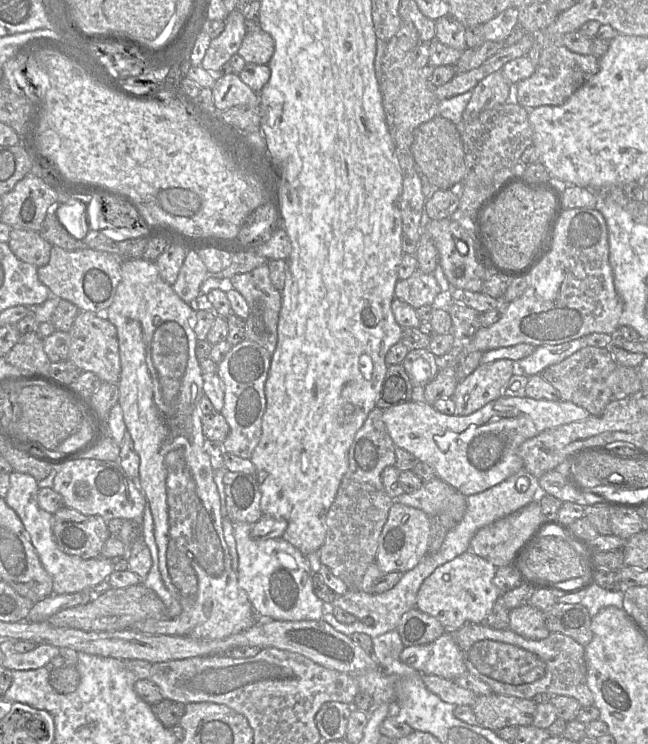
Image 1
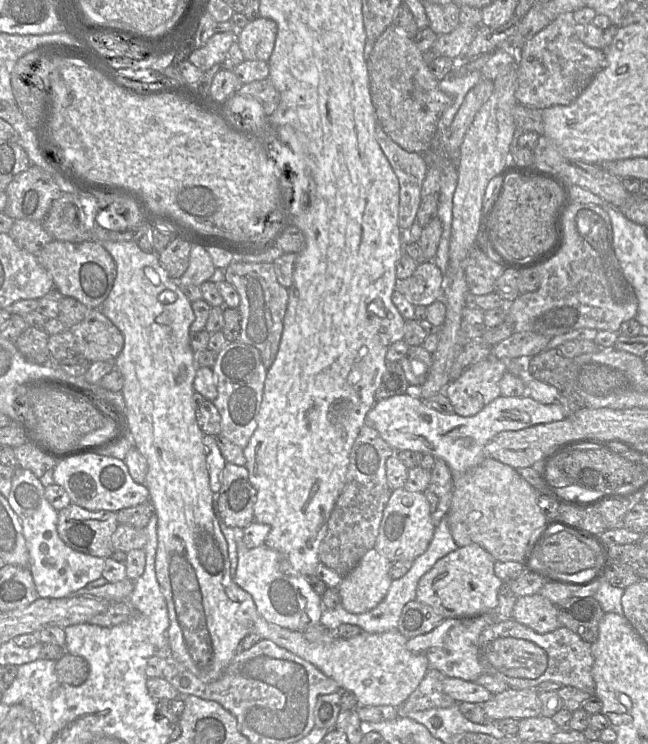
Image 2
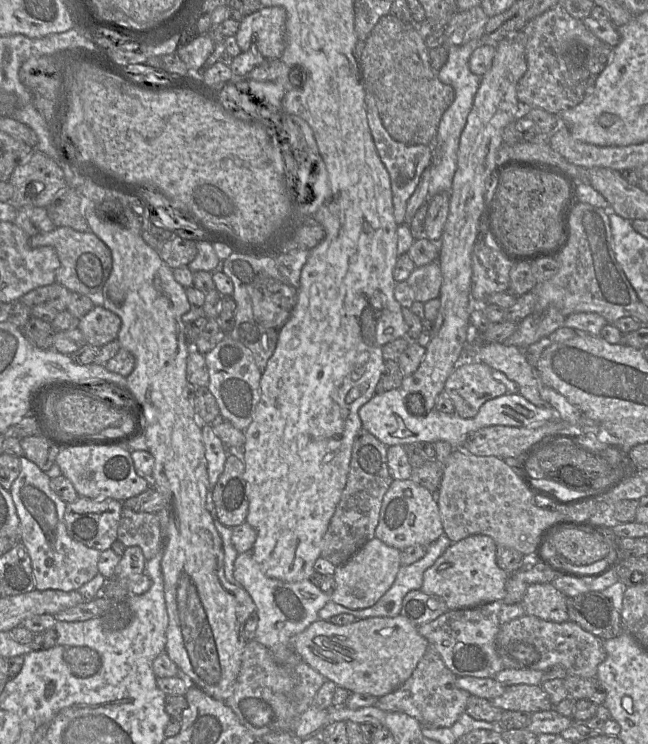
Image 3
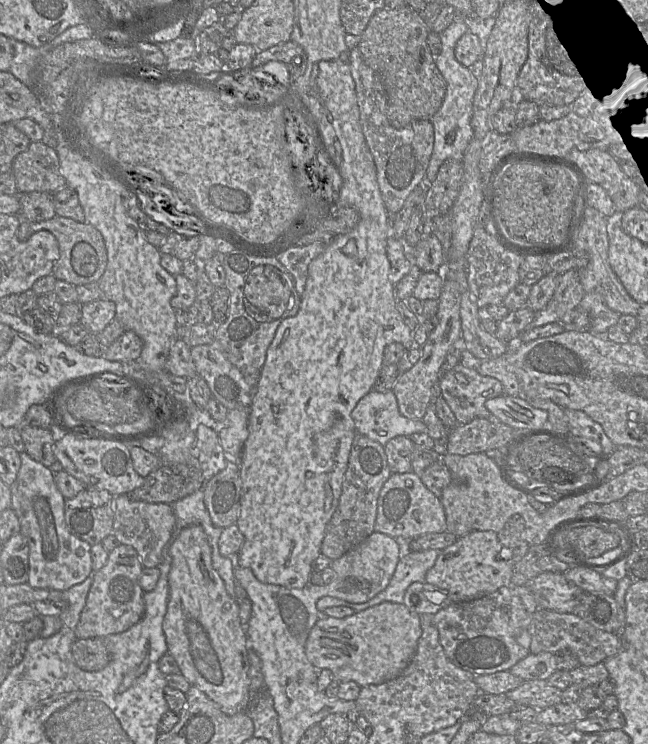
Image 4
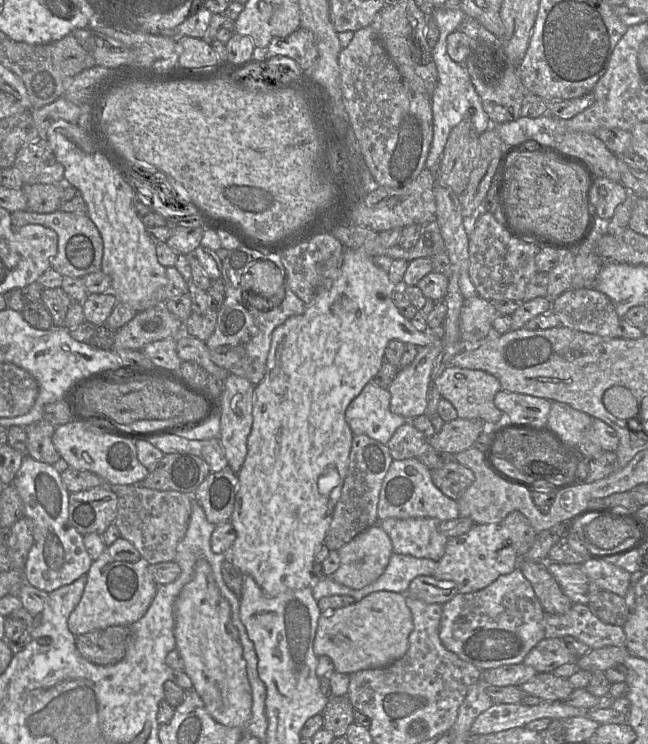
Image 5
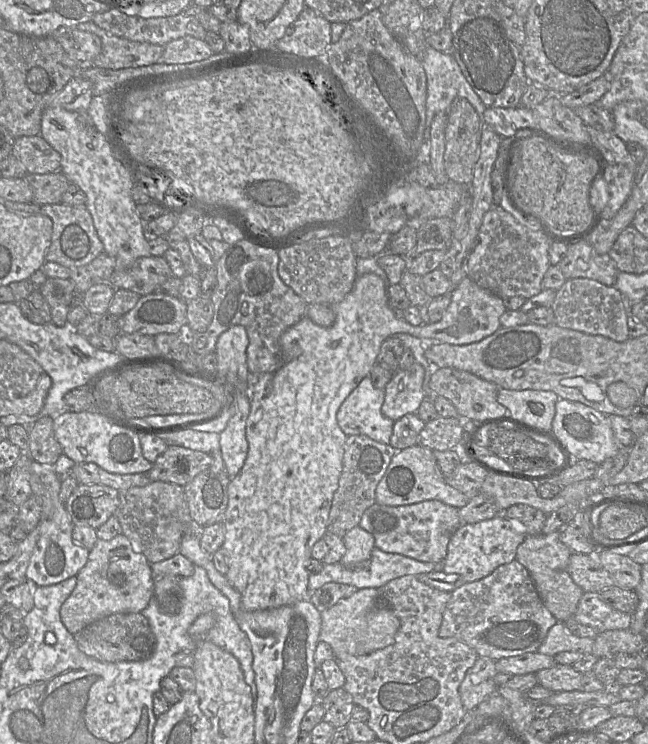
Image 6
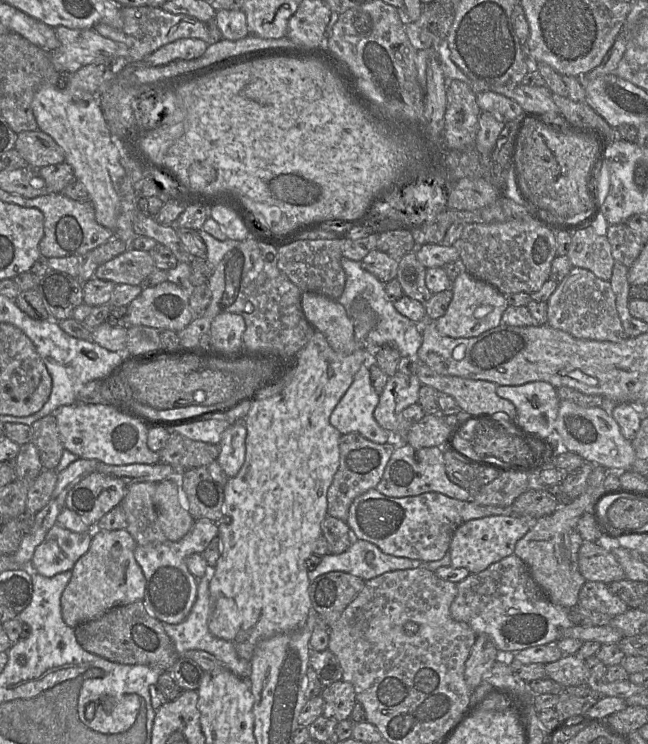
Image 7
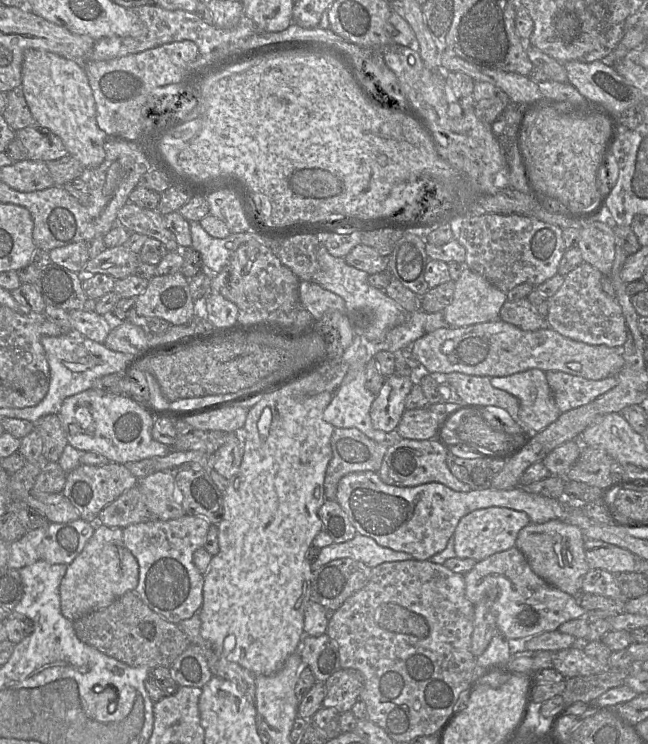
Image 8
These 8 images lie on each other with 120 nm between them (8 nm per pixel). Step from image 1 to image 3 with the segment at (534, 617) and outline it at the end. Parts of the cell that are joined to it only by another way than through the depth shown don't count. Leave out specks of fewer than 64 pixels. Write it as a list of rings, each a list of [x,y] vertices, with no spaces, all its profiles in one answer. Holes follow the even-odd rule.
[[[551,583],[528,585],[521,604],[526,615],[533,615],[556,623],[569,620],[567,597]]]

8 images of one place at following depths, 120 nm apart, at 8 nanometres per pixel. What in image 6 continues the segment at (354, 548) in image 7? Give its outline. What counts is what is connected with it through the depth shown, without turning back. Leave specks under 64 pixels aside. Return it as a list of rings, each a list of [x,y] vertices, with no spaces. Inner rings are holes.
[[[374,548],[371,553],[371,558],[365,562],[363,568],[347,568],[342,563],[324,564],[323,569],[317,574],[309,575],[309,599],[310,592],[320,588],[328,582],[338,582],[343,584],[354,585],[358,589],[364,588],[380,588],[389,581],[407,575],[420,575],[428,574],[433,571],[443,571],[444,562],[439,563],[426,563],[420,562],[410,557],[401,554],[387,553],[378,548]]]

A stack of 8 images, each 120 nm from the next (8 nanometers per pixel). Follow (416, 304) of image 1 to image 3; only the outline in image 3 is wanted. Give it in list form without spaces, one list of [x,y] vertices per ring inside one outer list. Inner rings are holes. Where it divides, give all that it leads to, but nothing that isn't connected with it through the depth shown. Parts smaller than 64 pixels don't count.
[[[438,261],[415,267],[406,282],[413,291],[415,301],[425,303],[439,298],[443,276]]]

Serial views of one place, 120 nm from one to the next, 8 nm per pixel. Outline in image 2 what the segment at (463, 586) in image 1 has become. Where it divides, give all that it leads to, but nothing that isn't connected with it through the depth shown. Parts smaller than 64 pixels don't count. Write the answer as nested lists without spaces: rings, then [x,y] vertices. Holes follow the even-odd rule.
[[[477,544],[458,547],[439,559],[420,578],[416,600],[430,606],[444,619],[491,613],[498,605],[498,592],[503,584],[494,573],[495,562],[493,556]]]

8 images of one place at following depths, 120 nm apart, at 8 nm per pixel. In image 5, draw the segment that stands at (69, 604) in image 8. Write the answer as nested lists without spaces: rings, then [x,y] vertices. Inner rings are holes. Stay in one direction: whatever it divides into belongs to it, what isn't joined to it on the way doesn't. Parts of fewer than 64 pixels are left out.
[[[121,537],[106,547],[86,574],[87,583],[82,597],[68,618],[69,630],[79,636],[110,626],[131,626],[143,617],[157,591],[148,566],[149,563],[133,544]]]

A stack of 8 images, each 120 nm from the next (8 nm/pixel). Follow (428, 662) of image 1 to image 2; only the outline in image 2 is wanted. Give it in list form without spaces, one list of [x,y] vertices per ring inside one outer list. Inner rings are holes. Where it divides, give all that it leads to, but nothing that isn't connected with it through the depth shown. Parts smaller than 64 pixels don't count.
[[[485,613],[474,617],[445,618],[428,633],[408,639],[406,646],[414,653],[427,657],[429,668],[437,669],[447,677],[473,681],[483,674],[478,659],[478,639],[482,631],[496,623],[492,613]]]

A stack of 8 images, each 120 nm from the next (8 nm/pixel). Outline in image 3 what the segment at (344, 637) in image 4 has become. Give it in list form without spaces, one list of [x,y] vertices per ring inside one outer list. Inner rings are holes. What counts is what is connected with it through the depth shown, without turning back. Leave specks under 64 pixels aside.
[[[398,615],[369,617],[346,625],[317,619],[303,632],[291,638],[291,646],[304,662],[322,674],[326,680],[333,681],[338,687],[343,687],[350,693],[369,694],[379,698],[399,688],[412,675],[429,643],[420,635],[417,626]]]

